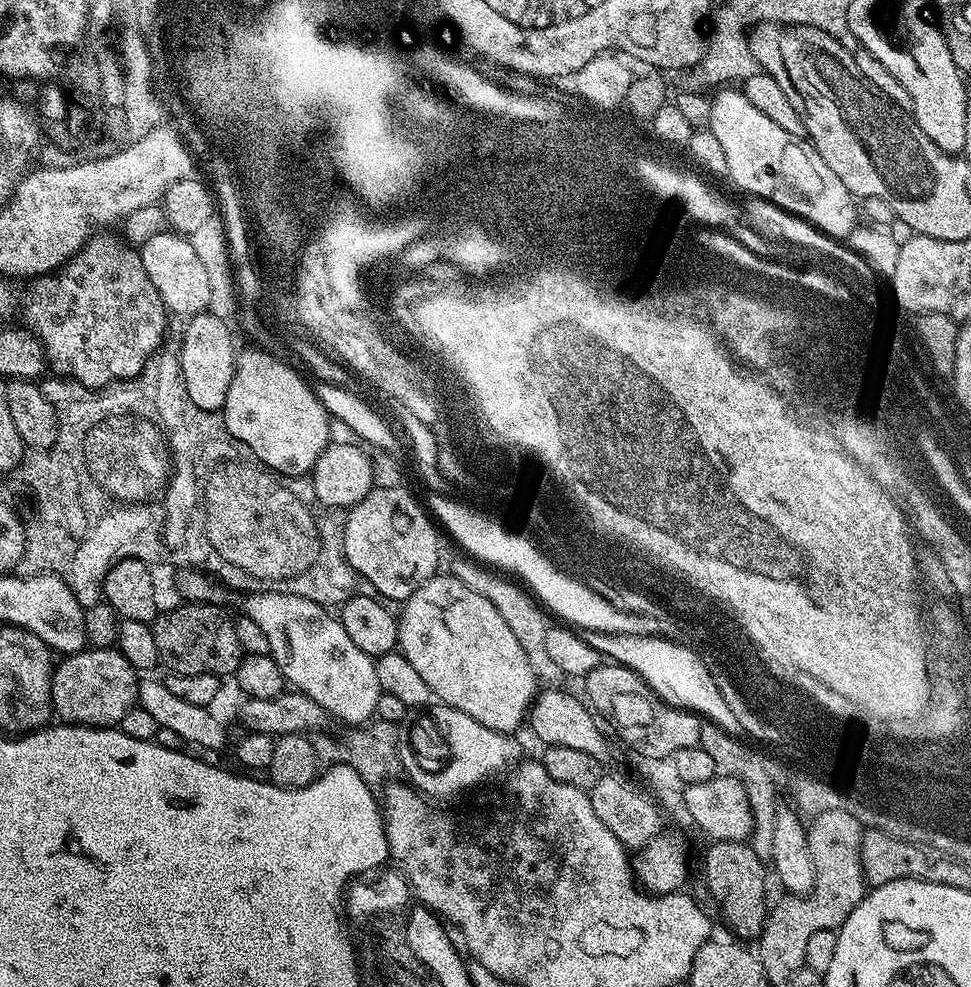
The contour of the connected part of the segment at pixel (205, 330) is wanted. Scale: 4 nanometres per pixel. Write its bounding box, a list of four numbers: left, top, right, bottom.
[178,310,238,412]

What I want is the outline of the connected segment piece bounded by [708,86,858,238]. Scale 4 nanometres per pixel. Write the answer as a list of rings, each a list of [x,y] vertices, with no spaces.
[[[724,86],[711,97],[712,109],[710,110],[710,122],[708,128],[718,138],[722,145],[722,154],[728,156],[730,171],[734,177],[737,189],[748,196],[760,196],[762,199],[776,203],[801,219],[812,224],[813,228],[819,229],[825,236],[833,238],[847,238],[852,229],[858,224],[858,204],[852,193],[842,186],[838,174],[822,162],[822,158],[816,153],[815,148],[800,145],[801,141],[795,136],[786,134],[782,126],[777,126],[750,102],[750,98],[744,96],[743,91],[736,86]]]

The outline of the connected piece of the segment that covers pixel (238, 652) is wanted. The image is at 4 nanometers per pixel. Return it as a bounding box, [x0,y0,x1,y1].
[152,602,242,678]

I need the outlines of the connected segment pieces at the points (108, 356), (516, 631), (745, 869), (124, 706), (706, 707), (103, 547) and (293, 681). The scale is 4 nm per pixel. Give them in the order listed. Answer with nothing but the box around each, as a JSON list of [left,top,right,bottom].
[[18,235,166,388],[442,555,561,682],[704,840,770,942],[52,646,138,728],[583,631,740,733],[72,504,160,605],[243,590,381,726]]

